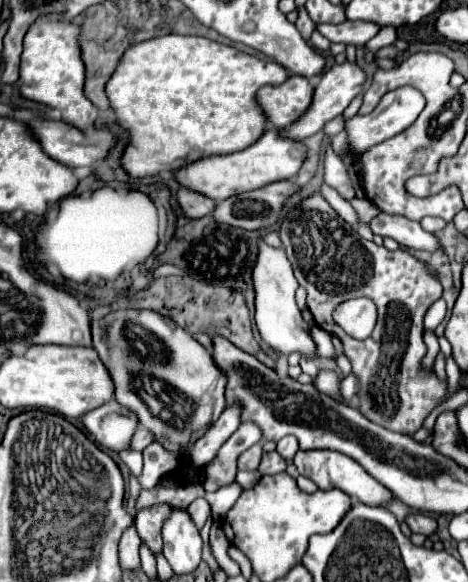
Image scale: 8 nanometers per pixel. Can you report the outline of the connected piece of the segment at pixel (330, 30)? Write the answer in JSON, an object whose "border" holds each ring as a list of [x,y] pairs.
{"border":[[[344,21],[338,25],[316,25],[316,31],[324,35],[330,43],[344,45],[364,45],[378,33],[380,25],[368,21]]]}

